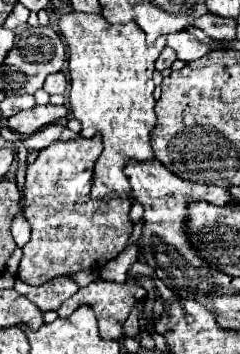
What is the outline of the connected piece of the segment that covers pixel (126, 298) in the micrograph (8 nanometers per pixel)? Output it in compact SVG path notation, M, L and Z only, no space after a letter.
M98 278L98 280L90 282L88 286L80 288L72 298L68 298L68 300L58 308L58 316L66 318L66 316L70 316L78 306L90 304L90 306L94 308L94 312L96 312L96 318L98 318L100 336L102 336L102 338L120 338L120 336L122 336L122 324L124 324L124 320L128 318L130 308L132 308L134 302L140 300L142 296L146 296L146 290L144 290L142 286L136 286L136 284L130 282L130 280L126 280L126 282L120 284L120 282L110 282L110 280Z

